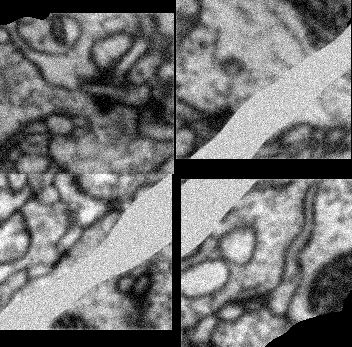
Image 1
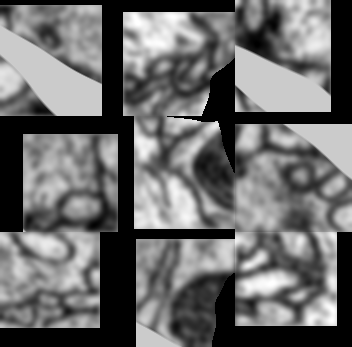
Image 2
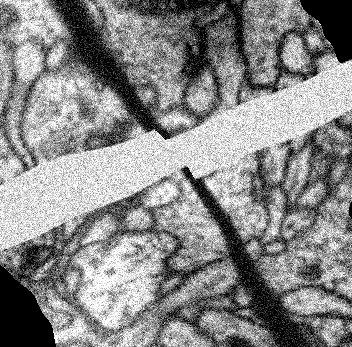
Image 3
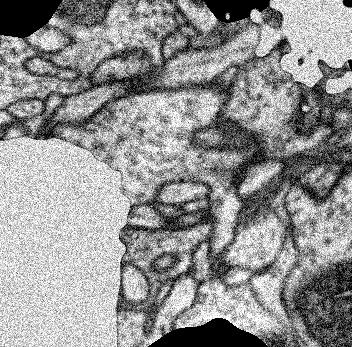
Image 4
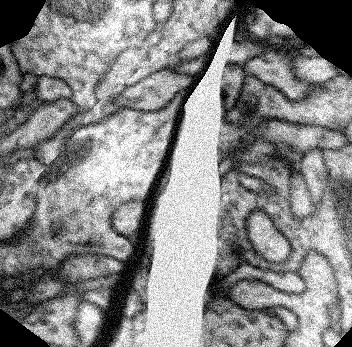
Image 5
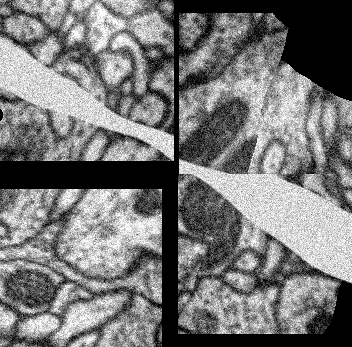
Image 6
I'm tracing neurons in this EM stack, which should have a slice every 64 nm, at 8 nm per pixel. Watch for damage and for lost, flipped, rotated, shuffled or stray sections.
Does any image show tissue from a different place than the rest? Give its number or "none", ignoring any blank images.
none

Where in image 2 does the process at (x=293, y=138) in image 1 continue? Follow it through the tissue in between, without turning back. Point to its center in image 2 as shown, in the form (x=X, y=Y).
(x=165, y=67)

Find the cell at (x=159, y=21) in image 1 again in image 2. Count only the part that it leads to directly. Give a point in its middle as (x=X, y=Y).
(x=298, y=243)

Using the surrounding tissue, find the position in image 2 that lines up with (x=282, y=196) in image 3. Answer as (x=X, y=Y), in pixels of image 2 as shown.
(x=243, y=14)

